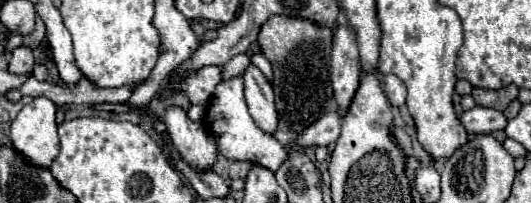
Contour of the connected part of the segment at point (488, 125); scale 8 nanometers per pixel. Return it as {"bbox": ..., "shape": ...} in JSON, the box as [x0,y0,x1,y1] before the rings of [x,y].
{"bbox":[460,107,506,133],"shape":[[[474,107],[470,111],[464,111],[460,117],[462,127],[466,133],[494,133],[498,129],[506,127],[506,117],[502,111],[488,109],[488,107]]]}

